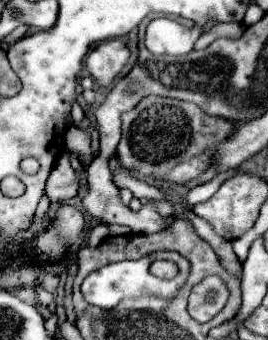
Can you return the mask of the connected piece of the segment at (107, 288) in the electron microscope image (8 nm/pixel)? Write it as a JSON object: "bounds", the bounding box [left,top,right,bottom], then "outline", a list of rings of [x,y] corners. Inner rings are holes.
{"bounds":[81,251,191,309],"outline":[[[157,251],[157,253],[149,253],[141,259],[133,259],[133,261],[119,261],[119,263],[111,263],[107,267],[101,267],[99,271],[93,271],[81,285],[81,293],[85,297],[85,301],[89,305],[95,305],[99,309],[113,309],[117,307],[117,303],[121,299],[135,299],[135,297],[143,297],[143,295],[155,295],[161,299],[173,299],[177,295],[177,291],[185,285],[187,277],[191,271],[191,263],[189,259],[185,259],[179,253],[171,253],[171,251]],[[155,259],[169,259],[175,261],[179,265],[179,275],[171,281],[167,279],[157,279],[149,273],[149,263]]]}

